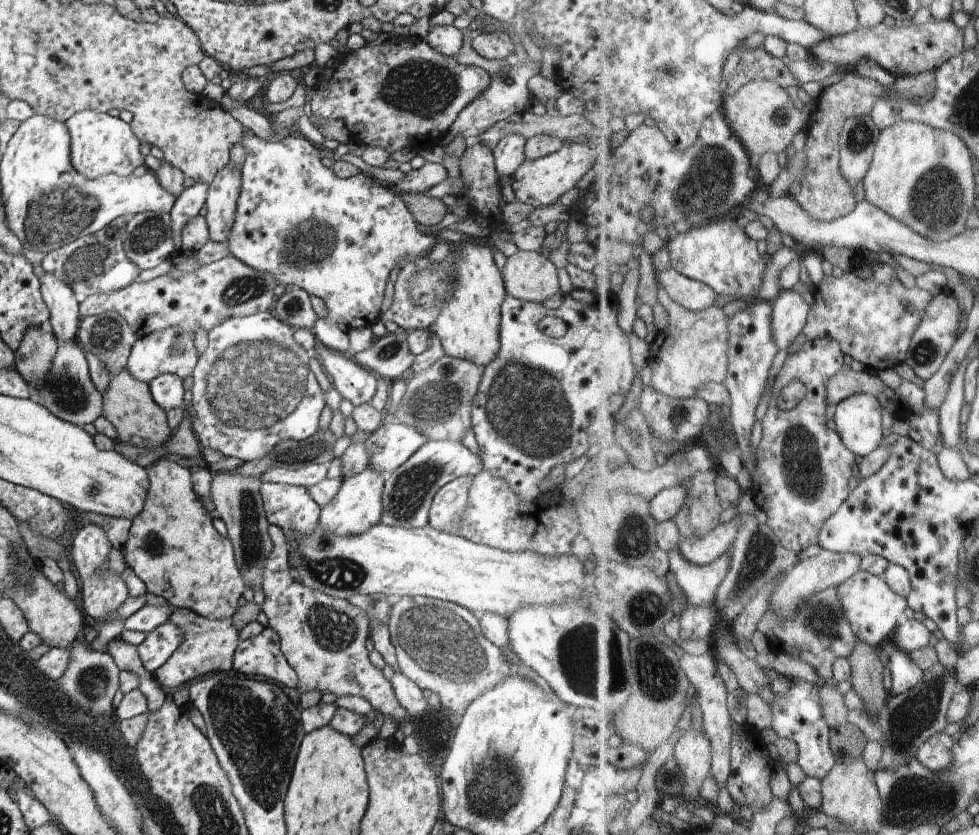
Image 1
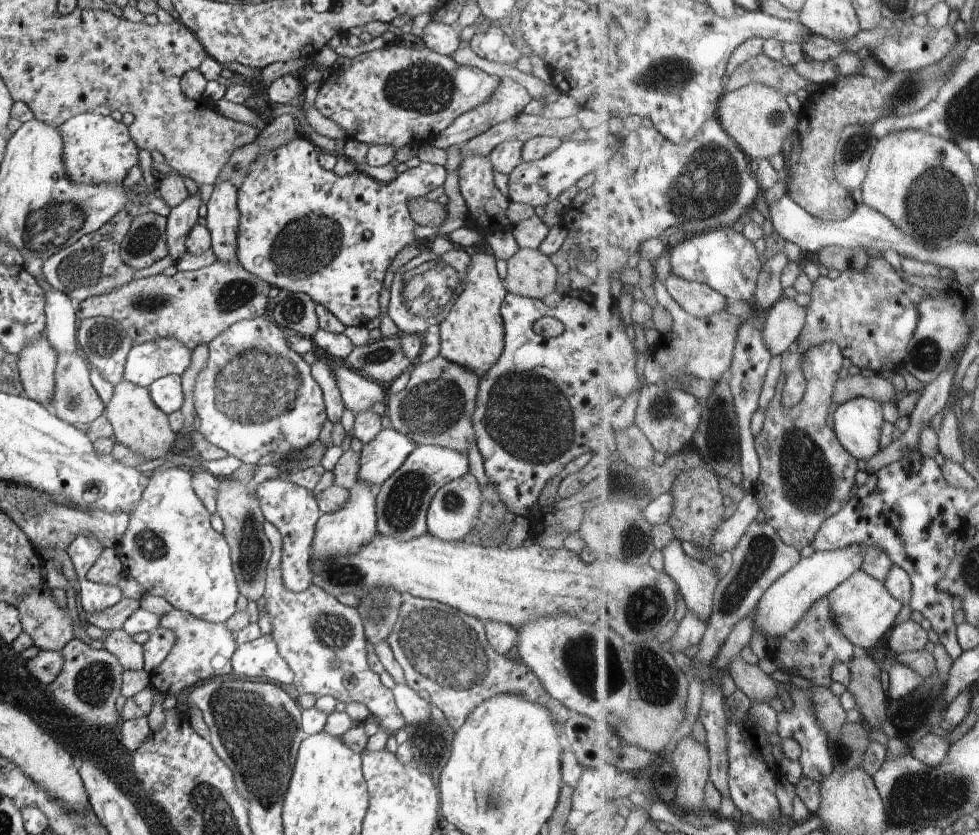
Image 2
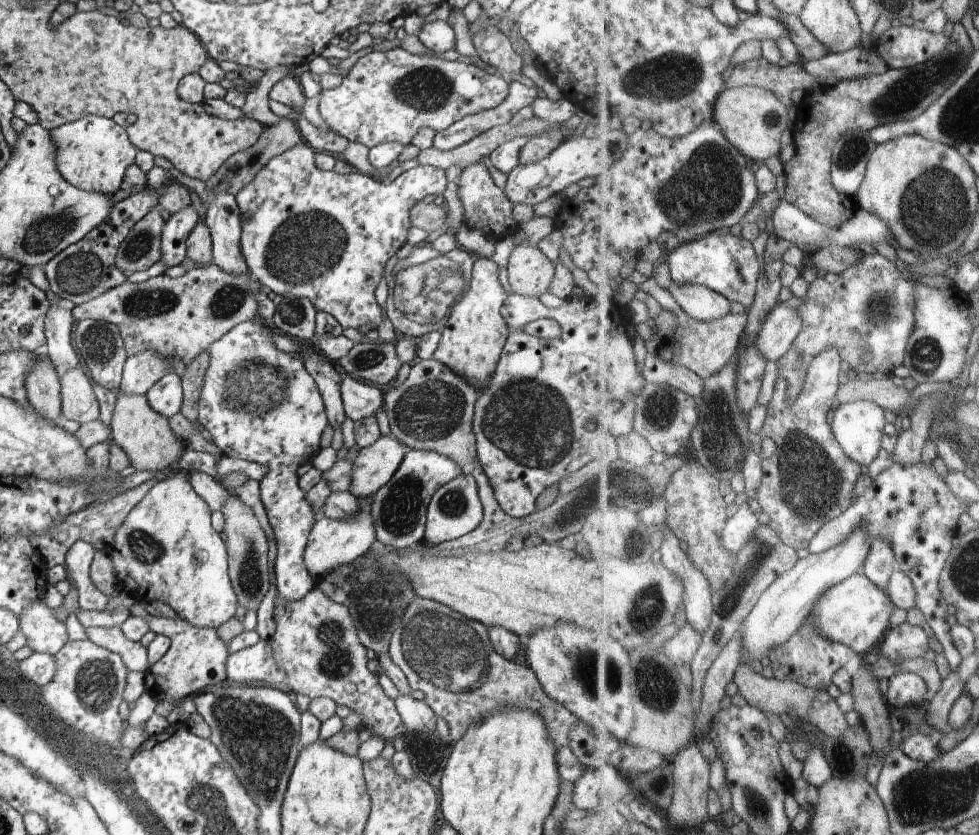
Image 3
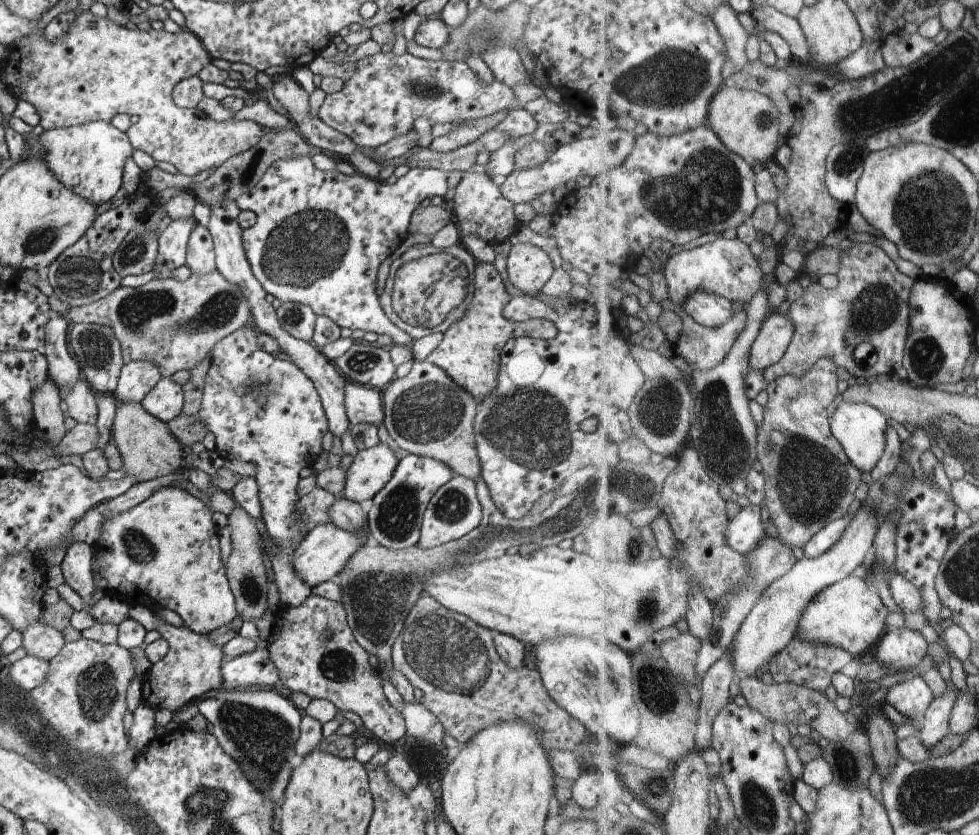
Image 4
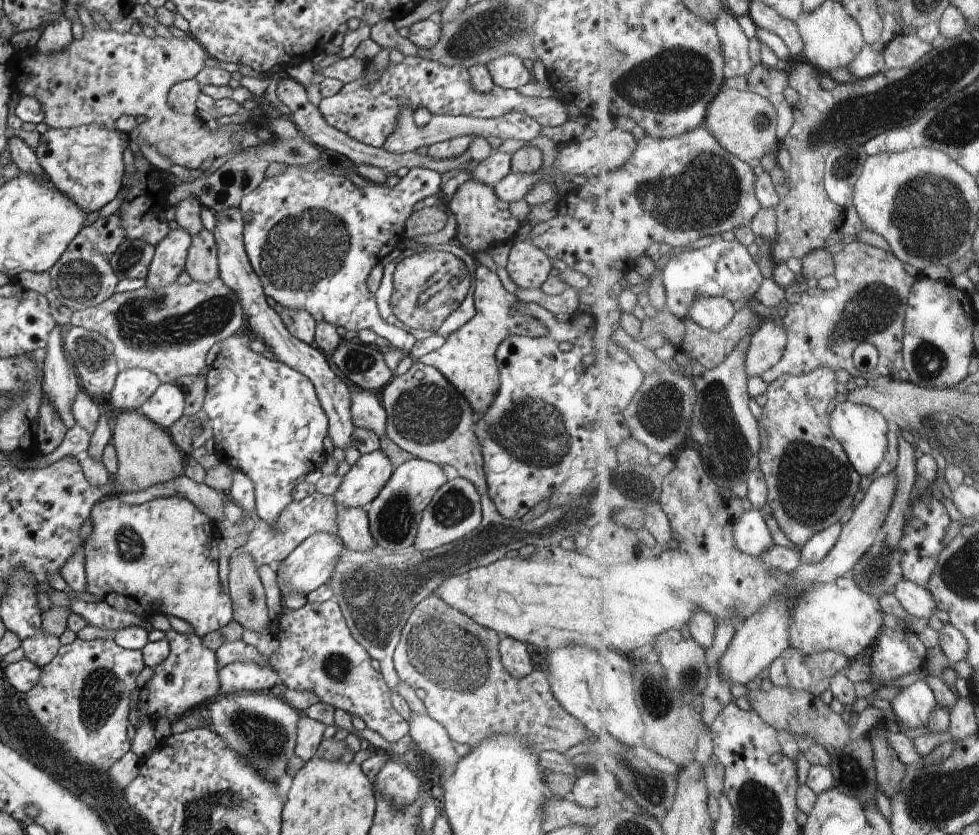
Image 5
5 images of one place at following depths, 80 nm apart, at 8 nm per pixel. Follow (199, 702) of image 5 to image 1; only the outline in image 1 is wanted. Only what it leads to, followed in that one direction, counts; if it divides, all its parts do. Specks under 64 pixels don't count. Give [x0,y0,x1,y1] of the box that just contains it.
[154,608,241,688]

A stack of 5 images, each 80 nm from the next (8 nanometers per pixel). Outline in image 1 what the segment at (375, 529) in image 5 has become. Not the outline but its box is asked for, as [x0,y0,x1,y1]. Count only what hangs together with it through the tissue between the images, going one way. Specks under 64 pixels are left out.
[380,441,483,529]

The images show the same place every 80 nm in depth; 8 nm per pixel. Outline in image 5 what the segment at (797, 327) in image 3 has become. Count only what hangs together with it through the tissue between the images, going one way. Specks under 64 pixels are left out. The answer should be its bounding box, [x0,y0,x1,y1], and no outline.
[747,322,790,378]

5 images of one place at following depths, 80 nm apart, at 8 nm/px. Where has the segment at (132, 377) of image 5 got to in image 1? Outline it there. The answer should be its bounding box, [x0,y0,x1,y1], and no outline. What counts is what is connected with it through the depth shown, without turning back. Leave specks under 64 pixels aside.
[125,327,199,384]

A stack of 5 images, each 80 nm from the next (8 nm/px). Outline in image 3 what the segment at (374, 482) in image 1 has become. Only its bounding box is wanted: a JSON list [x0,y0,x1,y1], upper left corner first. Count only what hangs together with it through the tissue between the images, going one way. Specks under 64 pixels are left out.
[303,510,376,581]

